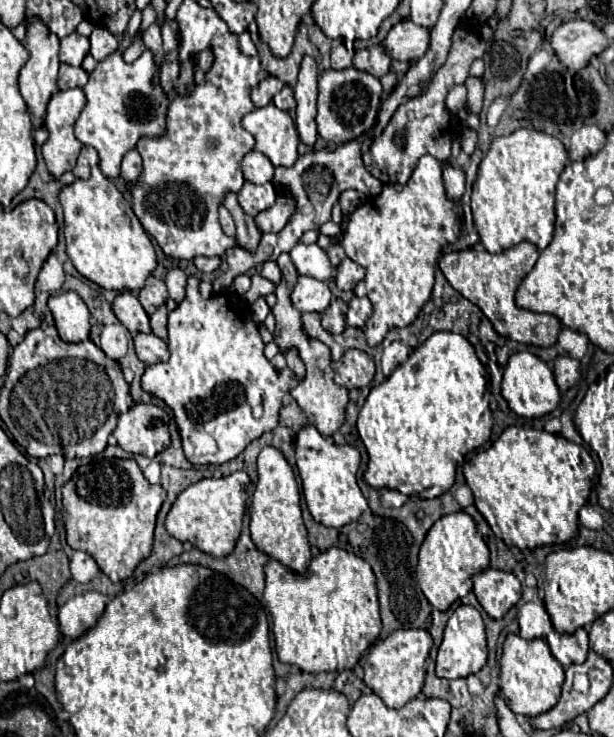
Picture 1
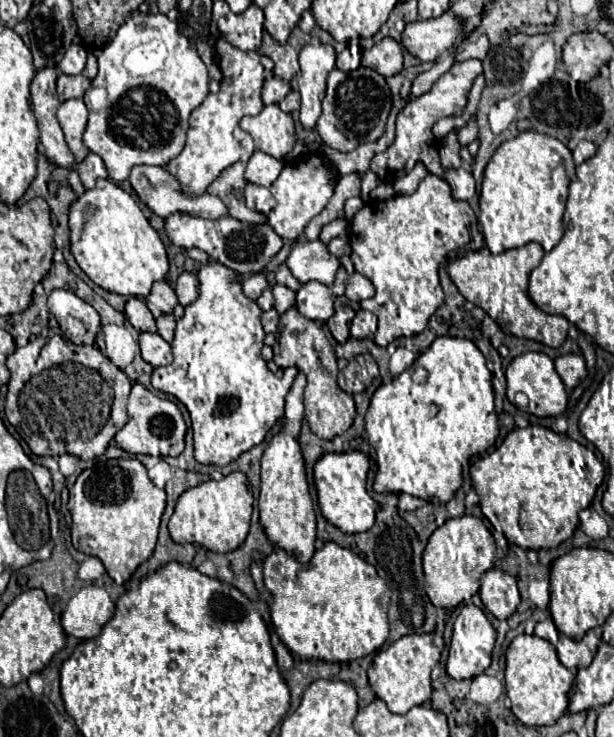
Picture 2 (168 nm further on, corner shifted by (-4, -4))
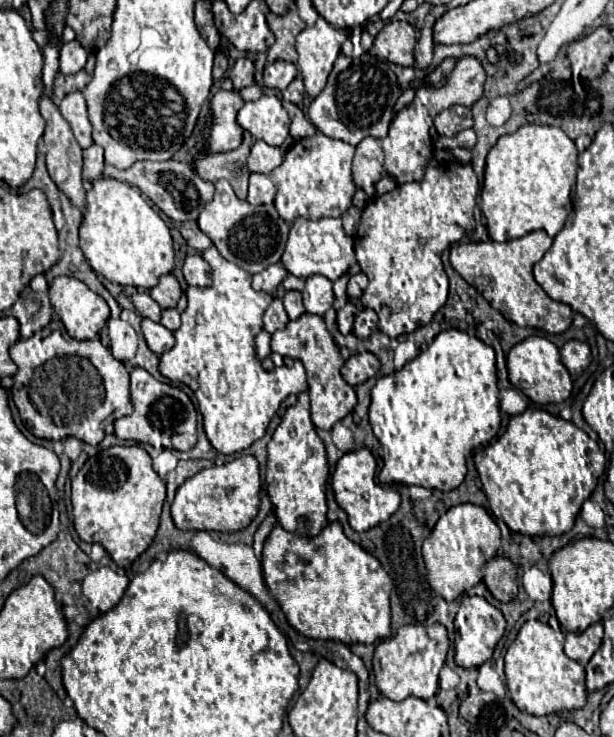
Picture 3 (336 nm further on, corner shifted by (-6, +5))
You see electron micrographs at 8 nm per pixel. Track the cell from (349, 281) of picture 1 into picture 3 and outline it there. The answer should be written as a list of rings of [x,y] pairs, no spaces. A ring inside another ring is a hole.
[[[357,273],[357,275],[351,275],[349,277],[349,283],[347,283],[347,295],[349,297],[361,297],[363,291],[367,287],[367,277],[365,273]]]

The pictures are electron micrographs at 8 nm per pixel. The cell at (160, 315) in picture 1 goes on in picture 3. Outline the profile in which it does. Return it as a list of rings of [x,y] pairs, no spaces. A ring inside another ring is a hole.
[[[163,309],[161,323],[163,323],[163,325],[169,329],[169,331],[177,331],[177,329],[179,329],[179,325],[181,325],[177,309]]]

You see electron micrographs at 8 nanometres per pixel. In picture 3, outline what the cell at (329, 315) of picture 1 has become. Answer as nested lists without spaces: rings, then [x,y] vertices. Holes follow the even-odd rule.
[[[347,303],[343,309],[337,311],[337,325],[339,325],[339,331],[341,331],[343,335],[349,335],[349,333],[351,333],[355,313],[357,313],[357,307],[355,307],[353,303]]]

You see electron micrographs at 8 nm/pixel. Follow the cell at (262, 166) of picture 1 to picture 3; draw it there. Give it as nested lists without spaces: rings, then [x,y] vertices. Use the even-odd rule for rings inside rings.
[[[255,141],[251,147],[251,155],[247,161],[249,171],[253,173],[271,173],[283,161],[283,151],[279,147],[271,147],[265,141]]]

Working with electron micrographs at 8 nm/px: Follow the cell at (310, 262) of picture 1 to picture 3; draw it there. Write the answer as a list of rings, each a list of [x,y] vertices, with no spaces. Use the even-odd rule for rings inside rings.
[[[323,217],[323,219],[295,219],[289,241],[281,257],[285,269],[301,279],[307,279],[311,275],[325,275],[331,281],[337,281],[341,275],[349,271],[349,267],[355,263],[355,251],[353,251],[353,239],[345,233],[341,219]]]

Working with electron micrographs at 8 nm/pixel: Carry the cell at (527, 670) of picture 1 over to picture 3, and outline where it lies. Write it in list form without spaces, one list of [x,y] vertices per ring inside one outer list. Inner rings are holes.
[[[525,621],[505,653],[505,683],[519,711],[551,715],[563,709],[581,709],[587,703],[585,669],[563,653],[563,639],[547,623]]]

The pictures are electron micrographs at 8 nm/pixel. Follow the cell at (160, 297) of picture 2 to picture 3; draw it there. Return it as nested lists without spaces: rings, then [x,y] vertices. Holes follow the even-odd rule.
[[[171,273],[169,275],[163,275],[159,279],[159,283],[151,289],[151,297],[159,303],[161,309],[177,307],[177,301],[179,301],[181,295],[183,295],[183,291],[179,287],[179,281]]]

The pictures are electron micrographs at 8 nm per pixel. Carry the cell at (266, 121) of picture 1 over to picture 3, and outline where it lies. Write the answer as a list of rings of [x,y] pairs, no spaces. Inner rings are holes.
[[[261,95],[257,101],[247,101],[237,115],[237,123],[253,137],[269,145],[281,147],[289,137],[289,115],[277,95]]]

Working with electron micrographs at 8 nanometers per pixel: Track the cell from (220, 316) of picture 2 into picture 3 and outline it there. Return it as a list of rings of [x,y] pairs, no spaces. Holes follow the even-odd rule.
[[[217,247],[203,251],[203,259],[213,267],[213,285],[207,289],[203,287],[187,289],[189,305],[181,313],[181,327],[175,331],[177,343],[171,351],[161,355],[159,371],[163,377],[187,383],[193,389],[199,401],[199,411],[203,415],[203,427],[205,427],[207,439],[219,453],[231,455],[231,453],[241,453],[243,449],[251,447],[257,439],[261,439],[267,431],[269,421],[281,409],[283,399],[291,393],[307,391],[307,379],[305,379],[305,367],[299,361],[295,361],[293,367],[279,367],[273,371],[265,371],[255,357],[253,339],[261,331],[263,313],[271,305],[273,297],[263,291],[255,291],[251,287],[251,279],[253,279],[251,273],[223,259]]]

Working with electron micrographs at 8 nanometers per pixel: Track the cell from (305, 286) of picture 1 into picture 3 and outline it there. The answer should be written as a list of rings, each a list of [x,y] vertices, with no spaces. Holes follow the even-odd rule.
[[[311,275],[305,279],[303,289],[303,303],[305,309],[313,315],[325,315],[327,309],[331,309],[335,297],[331,289],[331,281],[325,275]]]

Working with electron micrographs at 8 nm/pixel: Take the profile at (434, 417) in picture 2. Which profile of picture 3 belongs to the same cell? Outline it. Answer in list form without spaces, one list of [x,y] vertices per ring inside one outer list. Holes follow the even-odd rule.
[[[459,329],[441,331],[429,349],[419,353],[403,369],[377,379],[371,391],[369,423],[383,445],[383,469],[379,481],[383,485],[421,485],[427,489],[451,491],[463,483],[467,474],[467,457],[477,445],[491,441],[501,425],[497,389],[495,351],[481,339]]]

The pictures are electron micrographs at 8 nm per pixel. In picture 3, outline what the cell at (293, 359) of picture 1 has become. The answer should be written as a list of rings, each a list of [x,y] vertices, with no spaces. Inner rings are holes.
[[[299,393],[299,401],[289,407],[279,427],[269,441],[269,459],[267,459],[267,493],[273,501],[277,523],[287,531],[297,535],[315,537],[327,523],[327,479],[329,479],[329,461],[327,451],[317,435],[317,429],[309,417],[309,395]]]

